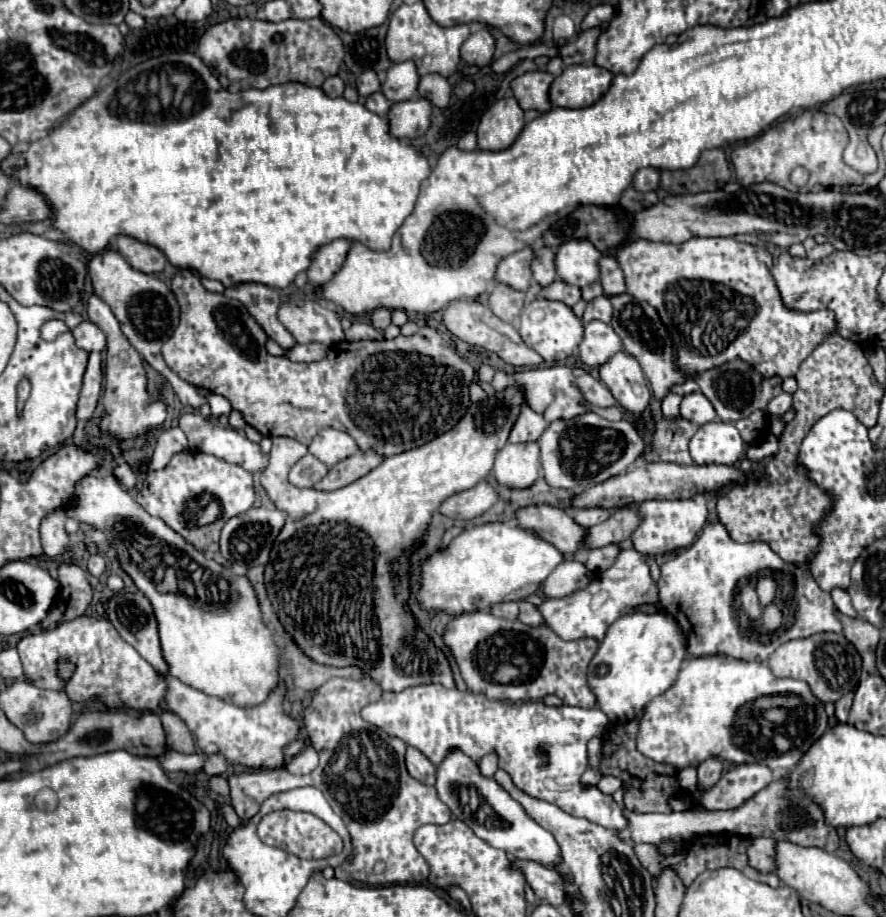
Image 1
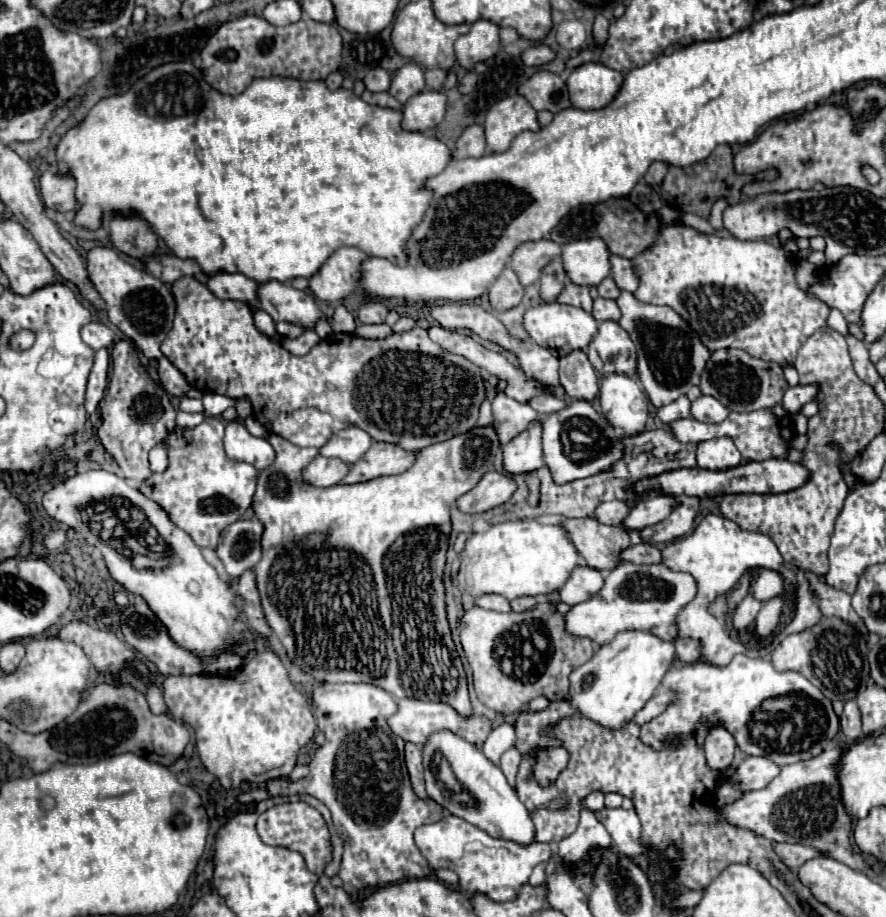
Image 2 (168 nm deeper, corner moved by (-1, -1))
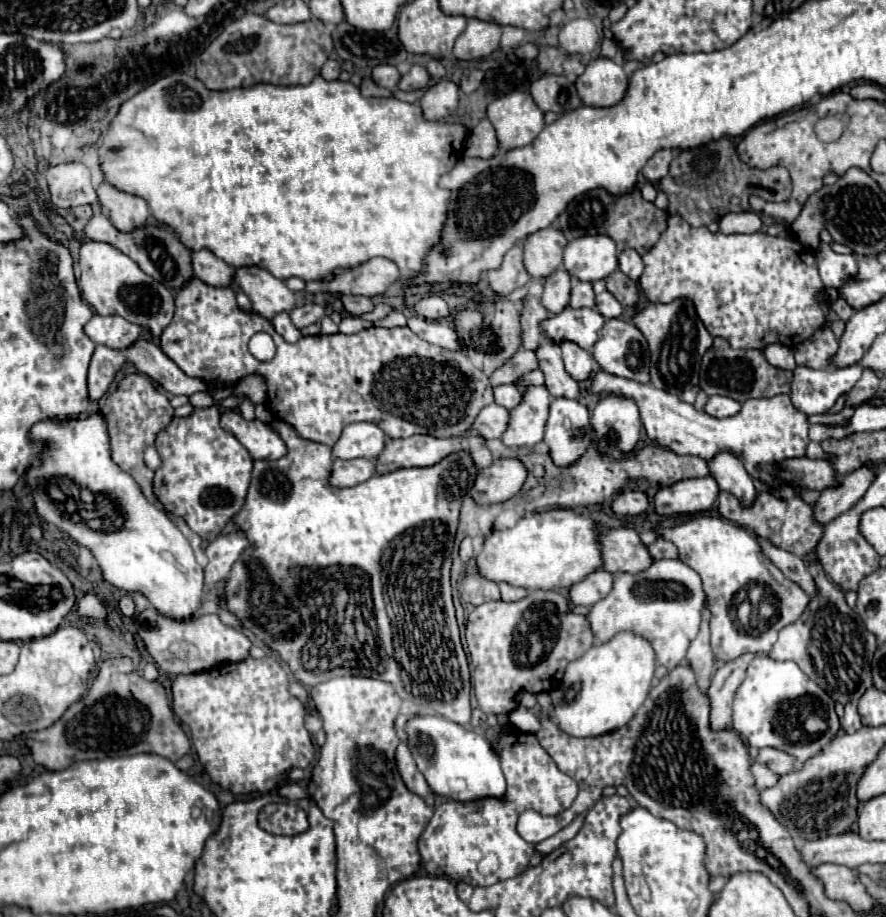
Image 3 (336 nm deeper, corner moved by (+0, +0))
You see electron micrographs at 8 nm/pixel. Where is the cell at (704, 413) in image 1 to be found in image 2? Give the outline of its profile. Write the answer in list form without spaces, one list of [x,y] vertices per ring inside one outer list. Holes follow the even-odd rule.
[[[700,396],[692,402],[692,418],[700,422],[722,422],[730,410],[712,396]]]

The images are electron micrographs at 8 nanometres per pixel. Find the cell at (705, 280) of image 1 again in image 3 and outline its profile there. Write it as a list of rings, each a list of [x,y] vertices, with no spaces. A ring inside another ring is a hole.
[[[671,215],[669,217],[669,223],[667,223],[667,229],[663,231],[661,239],[655,243],[655,247],[651,251],[647,251],[643,255],[643,263],[645,263],[645,271],[639,279],[639,287],[641,291],[647,295],[649,301],[653,303],[669,303],[673,299],[679,299],[679,297],[685,297],[685,299],[691,299],[695,303],[695,309],[697,309],[697,315],[701,317],[701,321],[705,323],[707,331],[713,335],[713,337],[723,337],[729,341],[729,345],[733,349],[765,349],[767,345],[771,343],[781,343],[785,347],[791,347],[795,349],[799,343],[803,343],[805,339],[809,339],[819,327],[825,325],[825,315],[823,315],[823,309],[821,309],[821,303],[817,301],[817,295],[823,291],[823,283],[819,279],[819,273],[817,273],[817,259],[815,259],[815,251],[811,247],[805,247],[801,245],[795,237],[787,235],[787,237],[771,237],[771,235],[765,235],[761,231],[757,233],[749,233],[749,235],[723,235],[723,233],[711,233],[707,227],[691,227],[683,217],[679,215]]]

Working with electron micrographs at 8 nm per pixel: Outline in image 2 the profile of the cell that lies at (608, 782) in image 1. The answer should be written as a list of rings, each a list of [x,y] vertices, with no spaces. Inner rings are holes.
[[[592,792],[592,794],[588,794],[586,796],[586,800],[584,800],[584,804],[592,810],[592,812],[596,812],[596,810],[600,810],[600,808],[604,808],[604,792]]]

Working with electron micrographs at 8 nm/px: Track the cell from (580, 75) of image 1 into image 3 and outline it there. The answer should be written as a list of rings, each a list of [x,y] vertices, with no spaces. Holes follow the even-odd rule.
[[[599,57],[587,65],[585,73],[577,79],[575,87],[585,105],[613,107],[623,99],[627,83],[629,77],[623,71],[623,65],[607,57]]]

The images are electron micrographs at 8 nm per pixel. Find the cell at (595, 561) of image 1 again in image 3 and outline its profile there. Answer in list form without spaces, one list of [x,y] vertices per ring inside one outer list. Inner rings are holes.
[[[657,539],[653,545],[649,545],[649,553],[653,555],[653,559],[677,559],[679,551],[671,541],[665,539]]]

